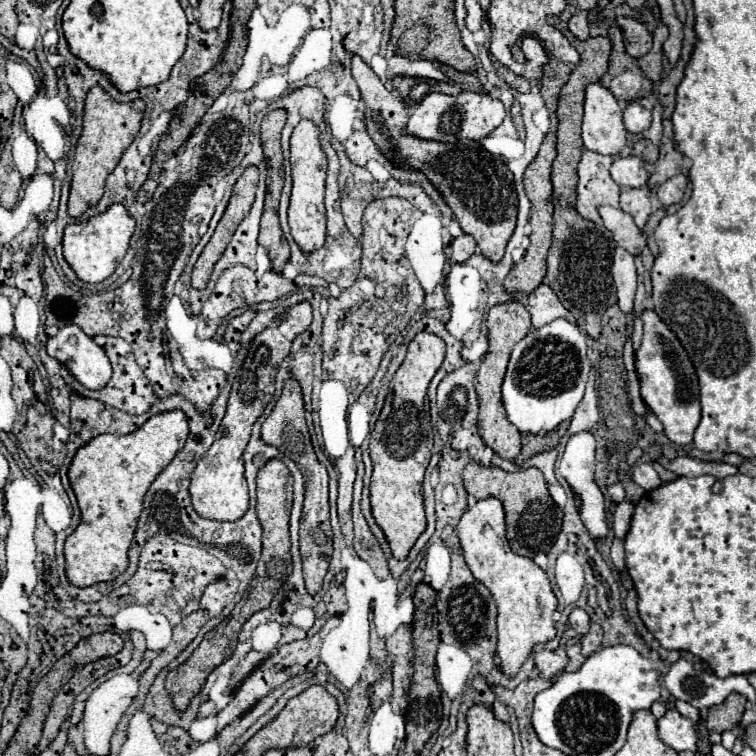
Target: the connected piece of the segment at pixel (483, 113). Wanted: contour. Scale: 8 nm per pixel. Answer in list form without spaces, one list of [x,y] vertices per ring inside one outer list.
[[[432,92],[422,98],[418,108],[412,112],[408,122],[408,132],[424,138],[424,140],[440,140],[440,142],[456,142],[458,138],[480,140],[490,134],[494,128],[502,124],[506,110],[500,100],[492,98],[486,92],[460,92],[458,96]]]

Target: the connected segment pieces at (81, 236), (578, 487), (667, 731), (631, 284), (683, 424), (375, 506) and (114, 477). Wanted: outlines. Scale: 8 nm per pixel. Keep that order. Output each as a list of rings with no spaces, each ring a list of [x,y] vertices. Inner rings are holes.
[[[112,204],[106,212],[96,214],[86,222],[74,222],[64,228],[64,258],[82,282],[102,282],[126,256],[134,226],[136,222],[124,206]]]
[[[580,432],[576,436],[572,436],[566,444],[566,450],[564,450],[564,456],[560,460],[560,474],[568,480],[572,492],[580,498],[580,520],[582,524],[588,528],[590,536],[594,540],[602,540],[608,536],[608,522],[606,522],[606,506],[604,506],[604,494],[602,490],[598,488],[596,480],[594,480],[594,466],[596,466],[596,460],[594,460],[594,452],[596,452],[596,442],[594,442],[594,436],[590,432]]]
[[[668,710],[660,720],[658,720],[658,734],[664,744],[674,748],[676,752],[696,752],[696,730],[694,724],[680,716],[678,710]]]
[[[624,248],[614,250],[612,262],[612,278],[618,288],[618,306],[628,316],[634,318],[634,296],[638,286],[638,272],[634,264],[634,256],[628,254]]]
[[[642,312],[644,320],[644,338],[642,346],[636,352],[636,372],[640,372],[640,394],[642,400],[652,408],[656,418],[664,426],[664,436],[674,444],[690,444],[694,430],[700,424],[700,400],[698,400],[698,376],[696,370],[674,336],[674,332],[658,318],[656,312]]]
[[[418,332],[408,344],[402,366],[390,380],[388,396],[380,418],[370,434],[373,472],[370,484],[372,514],[388,538],[396,560],[404,560],[418,536],[426,530],[422,500],[422,478],[432,456],[432,426],[424,410],[428,384],[444,362],[444,340],[430,332]]]
[[[160,412],[150,416],[132,434],[100,434],[76,452],[68,476],[82,520],[64,542],[66,576],[74,586],[86,588],[98,582],[108,582],[126,570],[126,552],[134,538],[142,498],[164,466],[168,466],[176,452],[184,446],[188,430],[190,426],[184,412]]]

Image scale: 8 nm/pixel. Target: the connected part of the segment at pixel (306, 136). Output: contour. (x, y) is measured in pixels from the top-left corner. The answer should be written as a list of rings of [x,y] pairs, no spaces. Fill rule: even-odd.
[[[302,120],[290,138],[290,162],[292,162],[292,198],[288,208],[288,224],[294,240],[304,252],[314,252],[324,246],[326,236],[326,212],[324,212],[324,182],[326,182],[326,156],[320,144],[320,130],[312,120]]]

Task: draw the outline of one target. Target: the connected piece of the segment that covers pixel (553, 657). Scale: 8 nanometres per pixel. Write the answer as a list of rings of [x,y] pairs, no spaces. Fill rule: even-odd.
[[[542,650],[542,652],[536,652],[534,654],[534,660],[536,660],[536,668],[540,670],[540,674],[550,680],[556,676],[556,672],[564,670],[568,658],[562,658],[558,656],[556,652],[550,652],[550,650]]]

